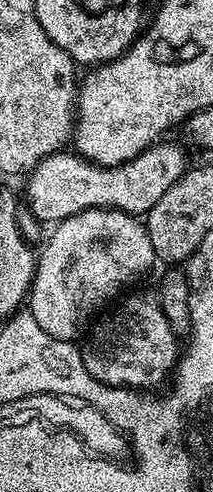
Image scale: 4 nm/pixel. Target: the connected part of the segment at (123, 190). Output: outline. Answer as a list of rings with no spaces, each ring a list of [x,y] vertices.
[[[169,140],[158,141],[156,145],[151,145],[139,155],[135,155],[135,159],[125,161],[121,165],[96,165],[94,161],[87,161],[73,151],[47,155],[27,174],[27,180],[29,180],[25,185],[25,197],[29,200],[26,201],[27,207],[43,223],[56,223],[76,213],[82,213],[85,209],[119,209],[124,213],[147,215],[151,207],[159,203],[161,196],[170,187],[175,187],[175,183],[185,174],[187,168],[186,146],[176,145],[175,142]]]

